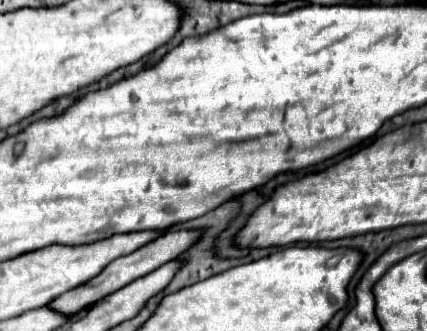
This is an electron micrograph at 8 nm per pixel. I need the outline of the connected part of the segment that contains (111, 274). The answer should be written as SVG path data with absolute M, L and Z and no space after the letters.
M196 228L196 230L168 232L168 234L160 236L160 238L156 238L154 242L150 242L150 244L138 248L136 252L132 252L132 254L128 254L128 256L122 256L122 258L116 258L114 262L110 262L110 264L104 268L102 274L98 274L98 276L92 278L90 282L86 282L86 284L82 284L82 286L78 286L78 288L68 290L66 294L58 296L56 300L50 302L50 306L56 308L56 310L60 310L62 314L76 314L76 312L84 310L86 306L92 306L92 304L98 302L100 298L104 298L104 296L108 296L108 294L112 294L112 292L124 288L128 282L134 282L136 278L142 278L144 274L150 274L152 270L160 268L162 264L166 264L166 262L170 262L170 260L176 260L180 254L184 254L188 248L192 248L192 246L200 240L202 232L204 232L204 230L198 230L198 228Z

